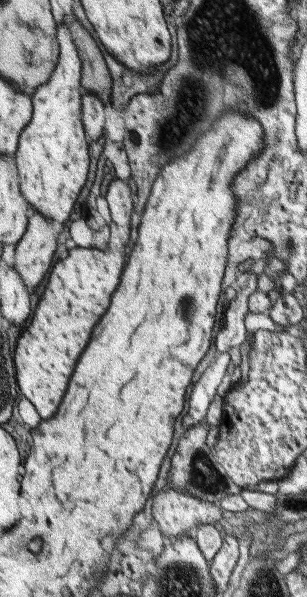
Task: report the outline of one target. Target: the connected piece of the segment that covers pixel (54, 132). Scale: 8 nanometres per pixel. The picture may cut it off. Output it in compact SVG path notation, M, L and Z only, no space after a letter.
M66 23L59 27L59 39L62 42L62 61L58 64L53 78L49 83L40 86L33 95L35 112L33 122L25 129L21 137L17 162L22 176L22 191L33 204L34 211L42 212L46 217L62 222L72 219L72 213L77 208L81 193L88 182L93 180L91 173L92 154L89 134L86 131L84 119L85 101L87 90L83 87L85 63L82 59L80 48L70 27Z

